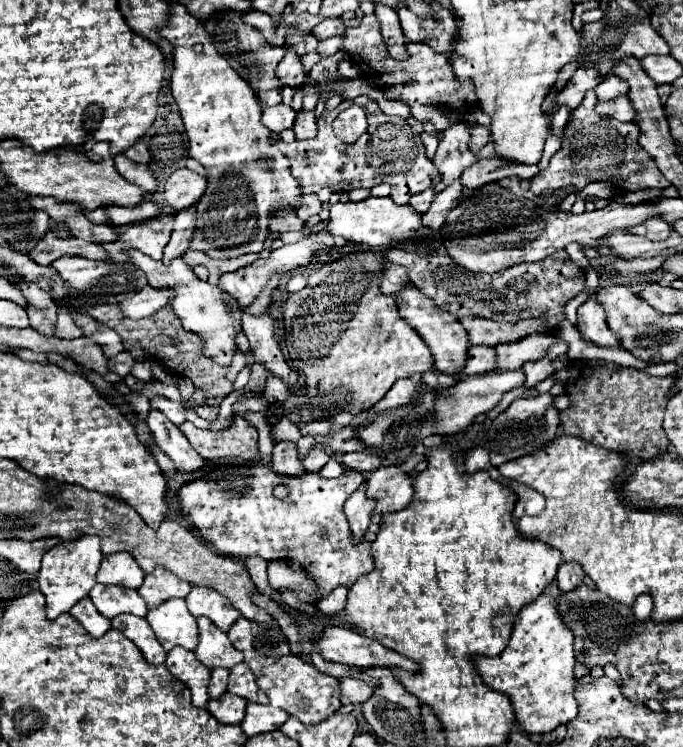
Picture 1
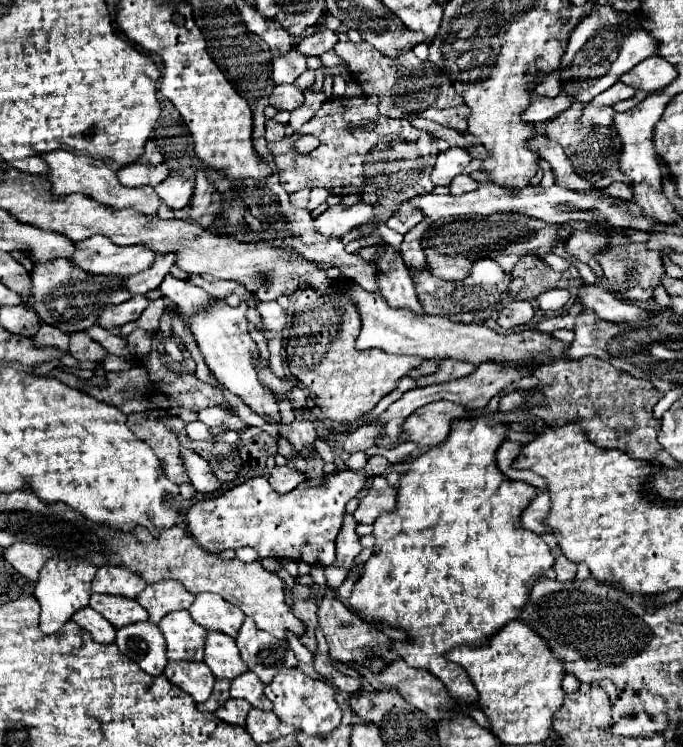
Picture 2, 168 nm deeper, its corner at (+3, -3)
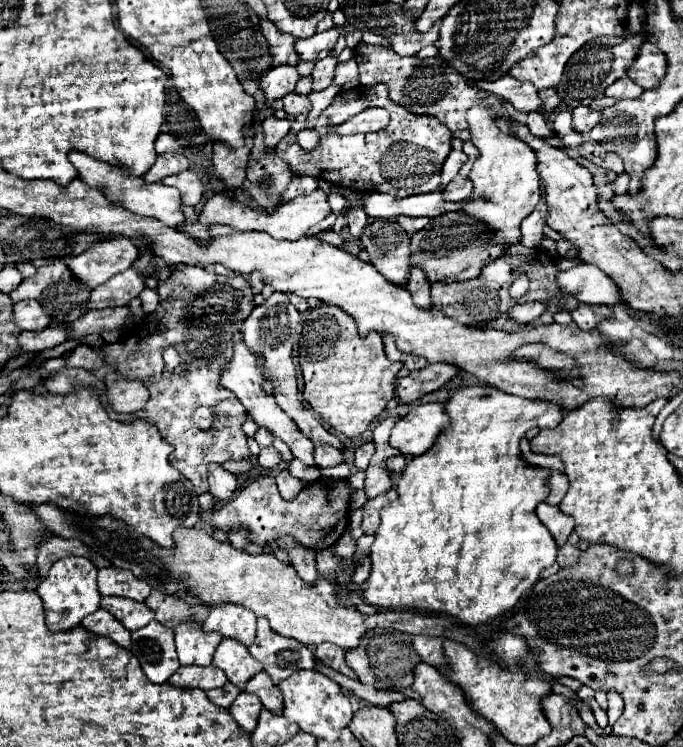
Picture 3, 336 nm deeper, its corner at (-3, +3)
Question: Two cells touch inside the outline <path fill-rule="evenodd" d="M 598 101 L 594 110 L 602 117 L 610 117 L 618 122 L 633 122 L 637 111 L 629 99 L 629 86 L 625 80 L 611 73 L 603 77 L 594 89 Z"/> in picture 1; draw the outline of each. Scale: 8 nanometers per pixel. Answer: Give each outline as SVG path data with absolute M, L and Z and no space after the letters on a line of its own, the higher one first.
M611 73L603 77L601 84L594 89L598 101L613 99L623 95L628 95L629 86L625 80Z
M628 95L614 97L613 99L597 101L594 108L602 117L610 117L618 122L633 122L637 111Z

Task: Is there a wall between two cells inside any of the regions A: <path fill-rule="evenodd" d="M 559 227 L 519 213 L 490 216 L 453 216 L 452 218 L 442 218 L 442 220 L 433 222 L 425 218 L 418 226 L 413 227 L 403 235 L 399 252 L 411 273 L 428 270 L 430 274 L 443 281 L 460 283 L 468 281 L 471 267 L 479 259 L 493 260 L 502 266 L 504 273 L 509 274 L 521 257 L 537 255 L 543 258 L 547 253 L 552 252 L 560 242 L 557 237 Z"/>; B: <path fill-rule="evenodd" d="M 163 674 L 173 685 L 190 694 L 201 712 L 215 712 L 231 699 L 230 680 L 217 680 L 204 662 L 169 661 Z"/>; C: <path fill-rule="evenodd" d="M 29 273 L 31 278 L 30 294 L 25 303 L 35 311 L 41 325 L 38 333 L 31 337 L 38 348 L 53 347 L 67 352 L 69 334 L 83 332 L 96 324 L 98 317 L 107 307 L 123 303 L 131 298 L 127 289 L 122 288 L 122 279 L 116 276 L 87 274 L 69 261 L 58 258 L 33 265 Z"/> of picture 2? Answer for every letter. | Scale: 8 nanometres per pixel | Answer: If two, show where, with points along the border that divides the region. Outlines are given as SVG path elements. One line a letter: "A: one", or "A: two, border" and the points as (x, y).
A: two, border (430, 221), (421, 235), (420, 242), (427, 269)
B: two, border (216, 679), (209, 695), (197, 704)
C: two, border (43, 324), (52, 324), (68, 334)

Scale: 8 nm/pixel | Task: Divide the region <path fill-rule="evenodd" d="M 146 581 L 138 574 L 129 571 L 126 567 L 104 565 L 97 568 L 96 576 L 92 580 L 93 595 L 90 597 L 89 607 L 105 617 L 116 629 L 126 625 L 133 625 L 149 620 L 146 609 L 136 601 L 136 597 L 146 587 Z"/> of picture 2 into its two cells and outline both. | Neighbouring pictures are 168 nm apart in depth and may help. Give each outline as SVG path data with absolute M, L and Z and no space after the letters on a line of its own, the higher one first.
M104 565L97 568L92 580L93 593L135 599L146 587L146 581L126 567Z
M93 593L89 607L105 617L116 629L149 620L148 612L136 599Z

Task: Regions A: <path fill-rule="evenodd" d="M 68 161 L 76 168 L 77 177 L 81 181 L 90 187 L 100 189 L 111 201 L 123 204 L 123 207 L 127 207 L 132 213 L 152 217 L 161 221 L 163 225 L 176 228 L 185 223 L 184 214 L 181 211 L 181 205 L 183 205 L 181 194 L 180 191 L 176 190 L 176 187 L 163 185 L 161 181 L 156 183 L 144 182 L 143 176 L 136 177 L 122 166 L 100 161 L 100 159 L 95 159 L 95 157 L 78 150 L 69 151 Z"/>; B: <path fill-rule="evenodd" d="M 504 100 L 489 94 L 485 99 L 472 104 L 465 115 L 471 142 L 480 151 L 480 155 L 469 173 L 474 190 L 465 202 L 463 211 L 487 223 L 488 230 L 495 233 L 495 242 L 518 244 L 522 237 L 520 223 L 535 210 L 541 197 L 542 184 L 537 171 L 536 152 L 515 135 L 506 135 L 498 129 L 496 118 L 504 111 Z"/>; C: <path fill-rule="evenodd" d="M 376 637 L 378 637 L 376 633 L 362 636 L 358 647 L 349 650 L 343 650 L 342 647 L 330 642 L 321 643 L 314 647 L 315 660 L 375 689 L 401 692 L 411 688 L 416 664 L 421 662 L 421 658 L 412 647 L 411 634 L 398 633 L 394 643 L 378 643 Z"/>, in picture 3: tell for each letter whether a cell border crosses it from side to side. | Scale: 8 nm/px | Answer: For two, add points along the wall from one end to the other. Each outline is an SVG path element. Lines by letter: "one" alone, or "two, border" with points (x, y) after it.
A: one
B: one
C: two, border (345, 650), (344, 661), (356, 678)

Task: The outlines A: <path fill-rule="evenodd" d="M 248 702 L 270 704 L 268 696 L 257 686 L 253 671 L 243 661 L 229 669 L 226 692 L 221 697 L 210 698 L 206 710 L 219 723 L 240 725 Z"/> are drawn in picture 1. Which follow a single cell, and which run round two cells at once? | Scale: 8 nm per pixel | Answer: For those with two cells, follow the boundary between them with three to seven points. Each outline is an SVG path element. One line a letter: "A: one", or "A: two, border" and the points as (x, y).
A: two, border (226, 691), (240, 695), (248, 701)

